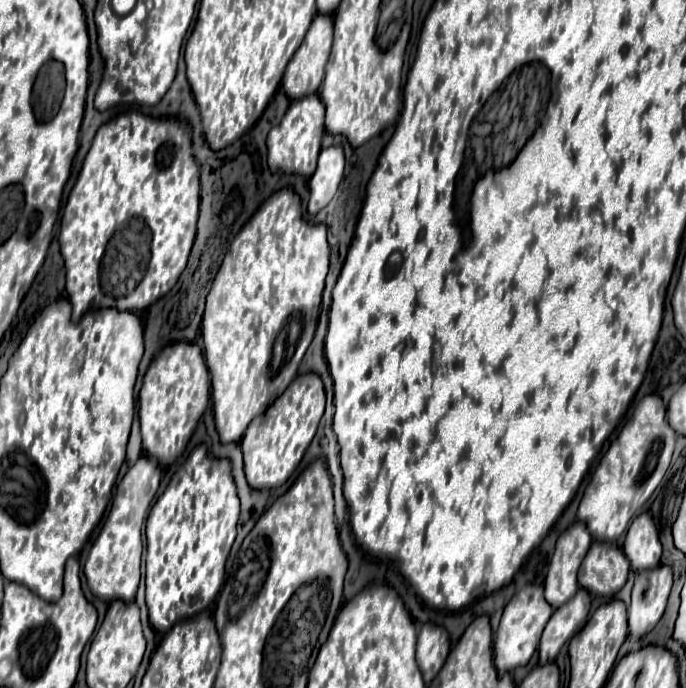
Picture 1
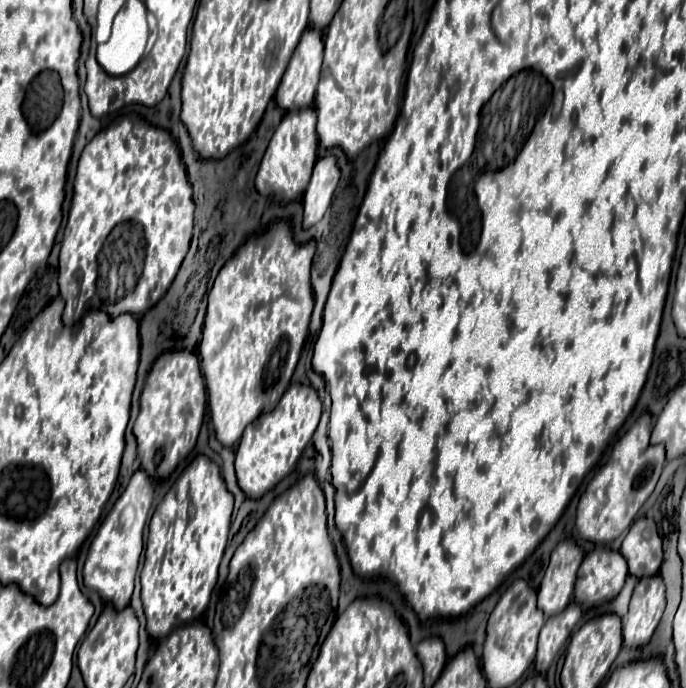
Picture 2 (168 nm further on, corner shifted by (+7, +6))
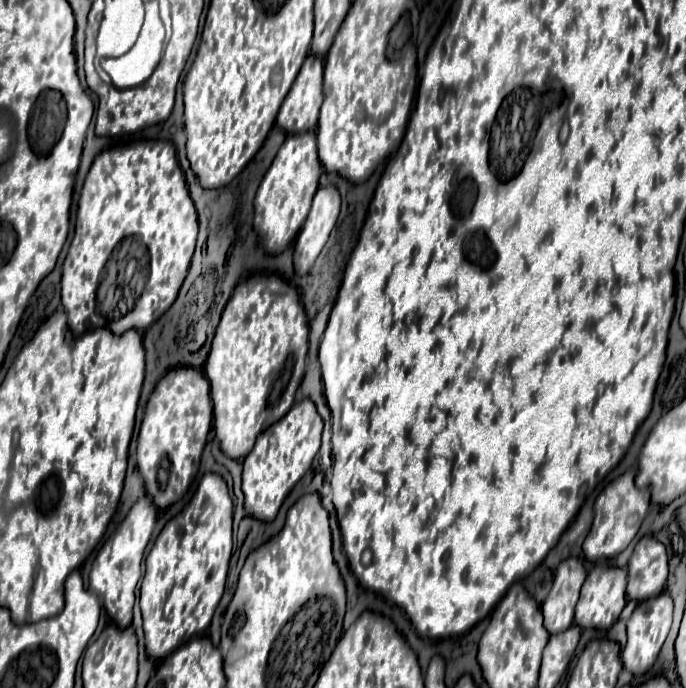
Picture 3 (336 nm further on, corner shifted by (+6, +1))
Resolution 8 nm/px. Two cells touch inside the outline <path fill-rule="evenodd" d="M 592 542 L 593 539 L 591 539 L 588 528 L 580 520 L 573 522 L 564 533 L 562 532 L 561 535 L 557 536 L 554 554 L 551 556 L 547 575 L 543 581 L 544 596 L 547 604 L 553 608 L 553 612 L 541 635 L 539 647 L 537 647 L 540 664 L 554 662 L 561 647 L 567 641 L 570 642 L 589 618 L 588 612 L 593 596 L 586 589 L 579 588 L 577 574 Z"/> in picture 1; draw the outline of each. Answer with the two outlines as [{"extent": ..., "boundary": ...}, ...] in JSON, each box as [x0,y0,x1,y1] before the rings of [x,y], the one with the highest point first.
[{"extent":[543,520,592,610],"boundary":[[[580,520],[557,536],[543,581],[544,596],[553,610],[561,608],[578,592],[577,574],[592,542],[588,528]]]},{"extent":[537,588,593,664],"boundary":[[[578,588],[571,600],[553,610],[537,647],[540,664],[554,662],[561,647],[579,632],[589,618],[592,599],[593,596],[586,589]]]}]

